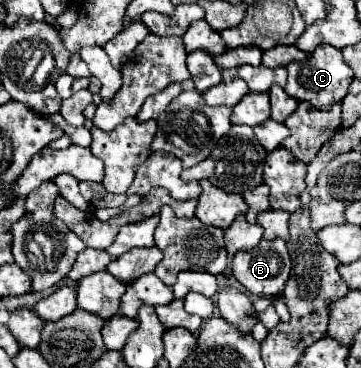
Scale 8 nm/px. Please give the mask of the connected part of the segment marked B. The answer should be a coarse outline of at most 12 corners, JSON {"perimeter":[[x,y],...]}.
{"perimeter":[[283,240],[237,252],[233,276],[253,294],[279,296],[291,258]]}

